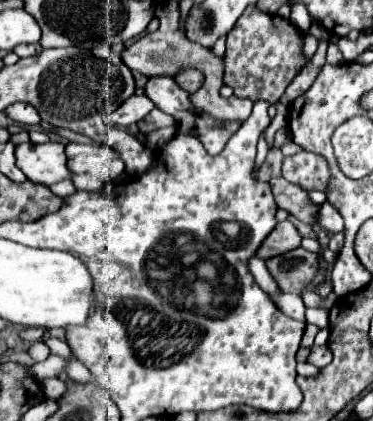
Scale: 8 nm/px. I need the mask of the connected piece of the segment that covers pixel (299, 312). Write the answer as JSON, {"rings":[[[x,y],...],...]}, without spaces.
{"rings":[[[280,294],[280,296],[272,296],[272,300],[276,302],[276,306],[290,318],[304,322],[306,320],[306,306],[302,302],[300,296],[296,294]]]}

